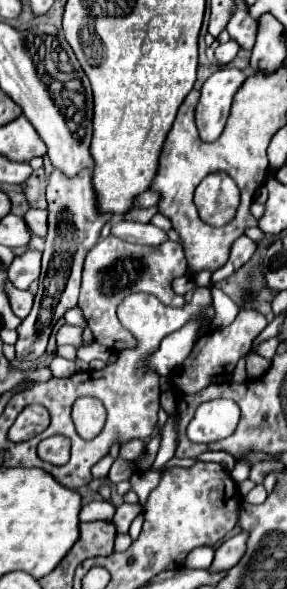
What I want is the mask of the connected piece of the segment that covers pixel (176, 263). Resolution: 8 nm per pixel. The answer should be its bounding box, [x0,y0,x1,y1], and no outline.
[78,235,188,353]

